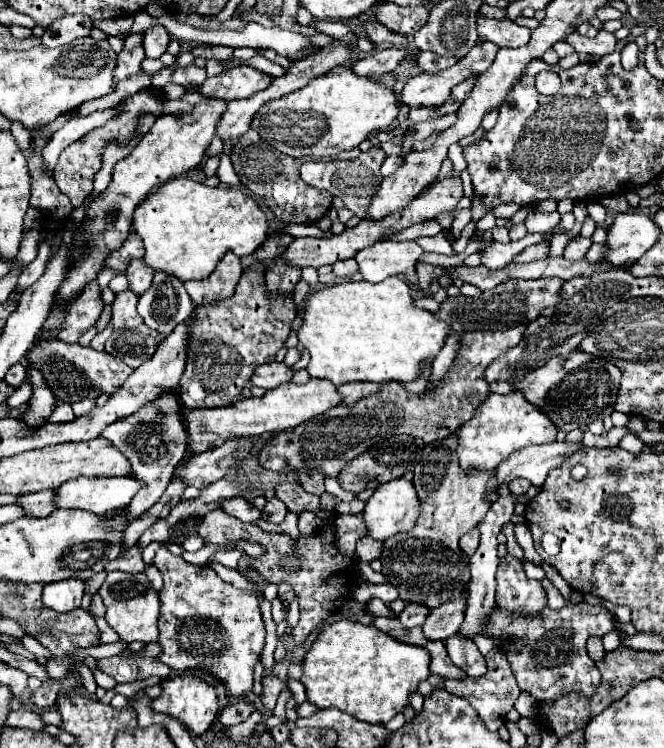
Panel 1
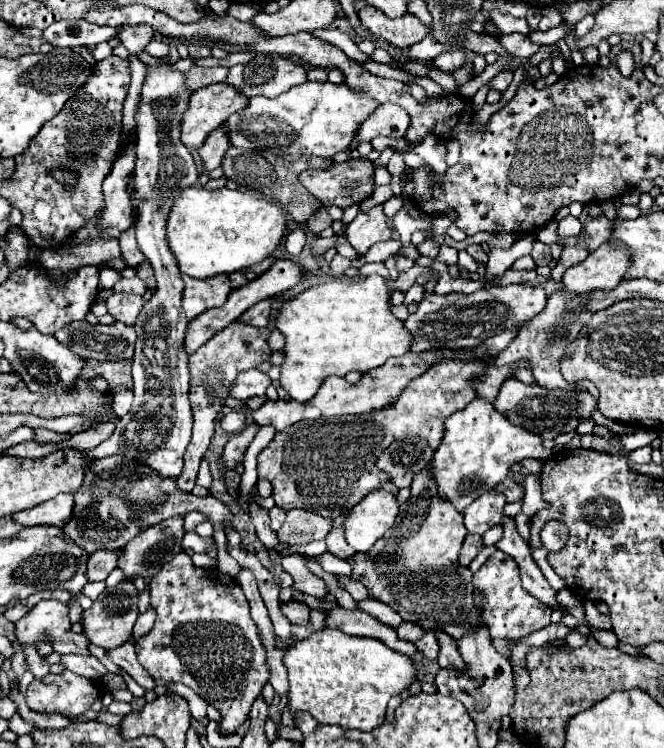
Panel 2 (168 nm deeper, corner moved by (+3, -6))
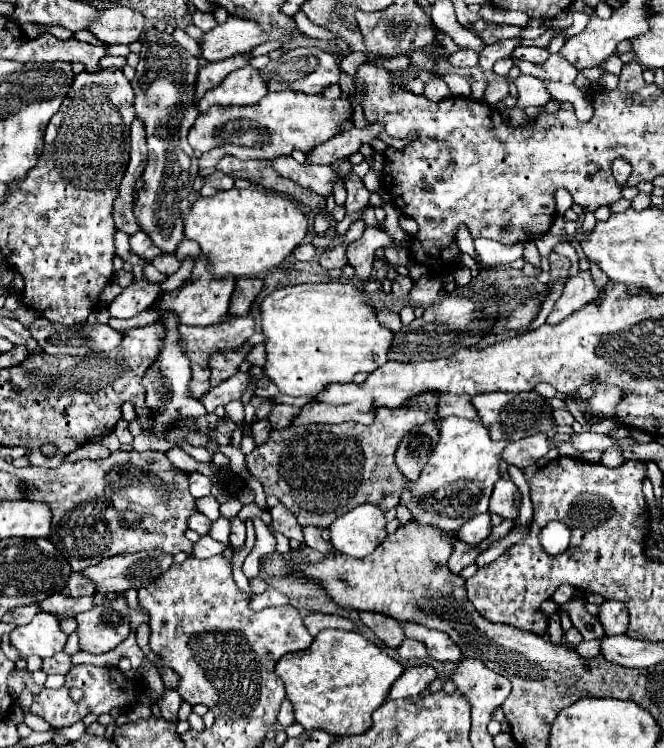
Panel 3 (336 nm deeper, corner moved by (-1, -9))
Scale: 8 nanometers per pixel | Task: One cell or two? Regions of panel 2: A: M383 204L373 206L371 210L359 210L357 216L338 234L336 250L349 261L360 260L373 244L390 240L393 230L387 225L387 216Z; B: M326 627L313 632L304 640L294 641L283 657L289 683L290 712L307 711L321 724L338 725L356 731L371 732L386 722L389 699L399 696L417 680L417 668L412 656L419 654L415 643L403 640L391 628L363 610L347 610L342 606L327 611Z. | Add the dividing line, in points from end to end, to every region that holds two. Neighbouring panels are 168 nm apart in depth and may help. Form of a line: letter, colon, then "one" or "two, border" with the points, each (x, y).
A: two, border (343, 231), (345, 239), (362, 254)
B: two, border (326, 627), (337, 628), (351, 635), (375, 637), (389, 647), (410, 657)

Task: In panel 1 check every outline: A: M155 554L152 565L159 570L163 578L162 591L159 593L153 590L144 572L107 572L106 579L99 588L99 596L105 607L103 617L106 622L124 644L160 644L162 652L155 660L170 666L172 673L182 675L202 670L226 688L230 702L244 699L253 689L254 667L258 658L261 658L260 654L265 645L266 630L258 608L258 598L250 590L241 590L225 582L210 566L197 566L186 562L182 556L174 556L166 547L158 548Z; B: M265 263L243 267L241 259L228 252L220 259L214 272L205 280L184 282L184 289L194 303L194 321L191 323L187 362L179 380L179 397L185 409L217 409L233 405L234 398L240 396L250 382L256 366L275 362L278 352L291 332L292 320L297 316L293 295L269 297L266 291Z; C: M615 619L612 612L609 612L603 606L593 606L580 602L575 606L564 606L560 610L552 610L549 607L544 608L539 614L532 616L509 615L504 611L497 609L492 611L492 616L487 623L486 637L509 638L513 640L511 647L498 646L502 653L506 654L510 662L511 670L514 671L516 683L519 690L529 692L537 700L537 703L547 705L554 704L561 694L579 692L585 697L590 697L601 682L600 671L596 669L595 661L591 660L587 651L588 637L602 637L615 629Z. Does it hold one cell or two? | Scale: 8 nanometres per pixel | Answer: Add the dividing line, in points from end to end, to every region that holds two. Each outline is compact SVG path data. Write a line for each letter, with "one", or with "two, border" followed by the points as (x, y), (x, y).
A: two, border (159, 593), (159, 614), (156, 625), (158, 632), (157, 641)
B: two, border (244, 268), (233, 293), (229, 297), (195, 306)
C: one

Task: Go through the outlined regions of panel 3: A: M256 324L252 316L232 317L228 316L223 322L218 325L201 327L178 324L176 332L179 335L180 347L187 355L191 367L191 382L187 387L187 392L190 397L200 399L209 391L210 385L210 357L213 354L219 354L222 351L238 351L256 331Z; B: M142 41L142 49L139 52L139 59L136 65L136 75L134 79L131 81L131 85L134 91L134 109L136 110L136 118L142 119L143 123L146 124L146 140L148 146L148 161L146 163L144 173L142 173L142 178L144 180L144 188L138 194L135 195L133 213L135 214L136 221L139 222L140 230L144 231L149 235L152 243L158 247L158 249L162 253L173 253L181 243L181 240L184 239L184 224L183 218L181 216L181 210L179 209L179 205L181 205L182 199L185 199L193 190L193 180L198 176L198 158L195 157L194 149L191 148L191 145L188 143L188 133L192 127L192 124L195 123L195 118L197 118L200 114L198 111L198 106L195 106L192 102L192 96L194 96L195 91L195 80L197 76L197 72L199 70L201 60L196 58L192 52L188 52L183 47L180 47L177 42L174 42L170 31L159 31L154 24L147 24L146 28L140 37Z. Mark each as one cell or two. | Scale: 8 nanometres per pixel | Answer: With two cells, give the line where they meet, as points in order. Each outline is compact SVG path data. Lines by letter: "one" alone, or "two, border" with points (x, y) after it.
A: one
B: one

